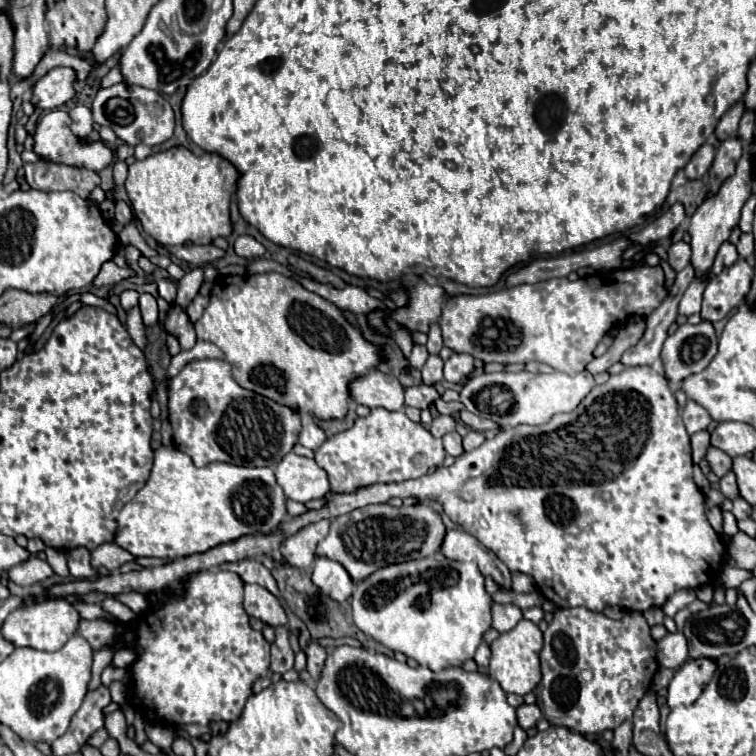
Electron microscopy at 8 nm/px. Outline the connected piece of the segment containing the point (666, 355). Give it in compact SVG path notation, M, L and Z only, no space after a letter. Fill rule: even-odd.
M709 321L699 325L685 323L667 337L661 349L665 377L679 383L685 377L703 371L717 353L717 335Z

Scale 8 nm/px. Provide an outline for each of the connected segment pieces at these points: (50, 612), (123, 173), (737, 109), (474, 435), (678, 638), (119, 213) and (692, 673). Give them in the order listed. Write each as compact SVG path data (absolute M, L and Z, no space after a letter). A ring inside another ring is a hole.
M53 599L45 603L35 603L27 607L19 607L9 613L1 627L1 635L11 641L15 647L33 647L39 651L59 651L69 637L73 637L79 629L79 613L67 599Z
M115 161L113 163L113 181L115 185L123 185L127 179L127 165L125 161Z
M739 101L739 103L735 103L723 117L721 117L721 121L719 121L719 125L717 125L717 129L715 129L715 135L717 135L717 139L727 139L727 137L733 137L733 135L737 135L737 129L739 129L739 119L741 119L741 115L745 113L745 107L743 107L743 101Z
M469 431L467 437L463 439L463 447L465 447L465 451L473 451L473 449L477 449L483 441L485 441L485 435L483 435L483 433L479 433L479 431Z
M667 633L657 641L657 661L661 667L679 669L687 661L687 639L683 633Z
M115 201L115 219L119 223L131 223L131 209L125 201Z
M693 659L685 663L679 671L675 671L673 681L669 683L669 695L667 695L667 705L673 707L687 707L691 705L705 685L711 681L715 671L715 661L713 659Z

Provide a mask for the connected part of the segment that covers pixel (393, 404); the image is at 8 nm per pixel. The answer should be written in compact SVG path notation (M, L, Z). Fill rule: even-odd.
M371 369L365 377L351 383L351 399L365 407L383 407L387 411L405 409L405 389L393 377L385 375L379 369Z

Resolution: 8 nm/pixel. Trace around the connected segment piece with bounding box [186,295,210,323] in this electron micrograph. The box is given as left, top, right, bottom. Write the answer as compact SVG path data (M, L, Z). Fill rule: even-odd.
M197 295L196 298L189 304L186 308L186 313L188 314L190 321L195 323L200 319L203 311L208 306L210 301L209 297L203 297L202 295Z

